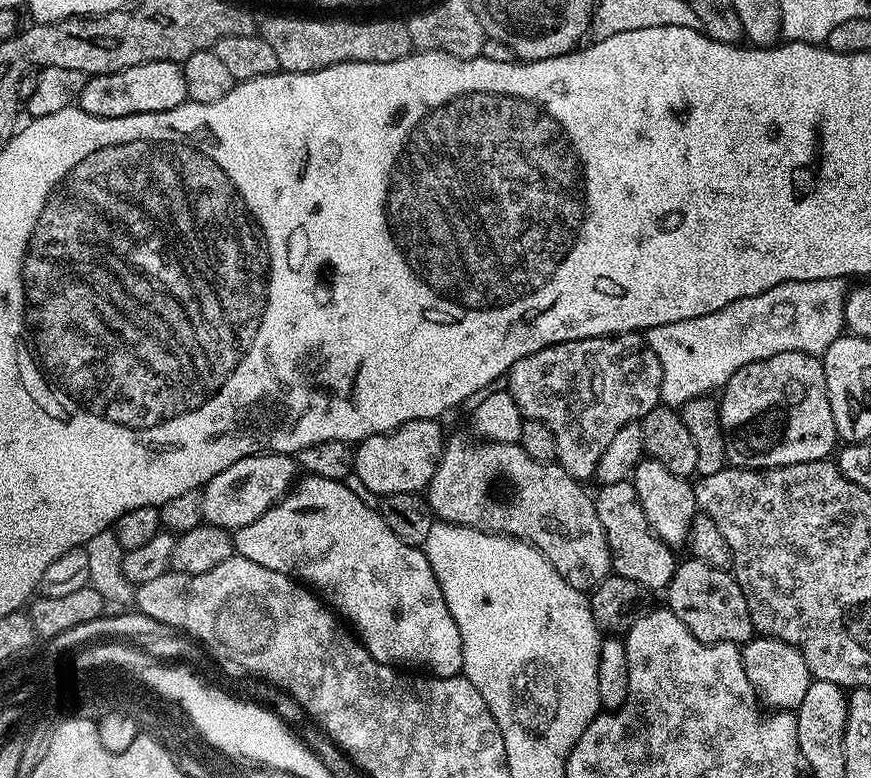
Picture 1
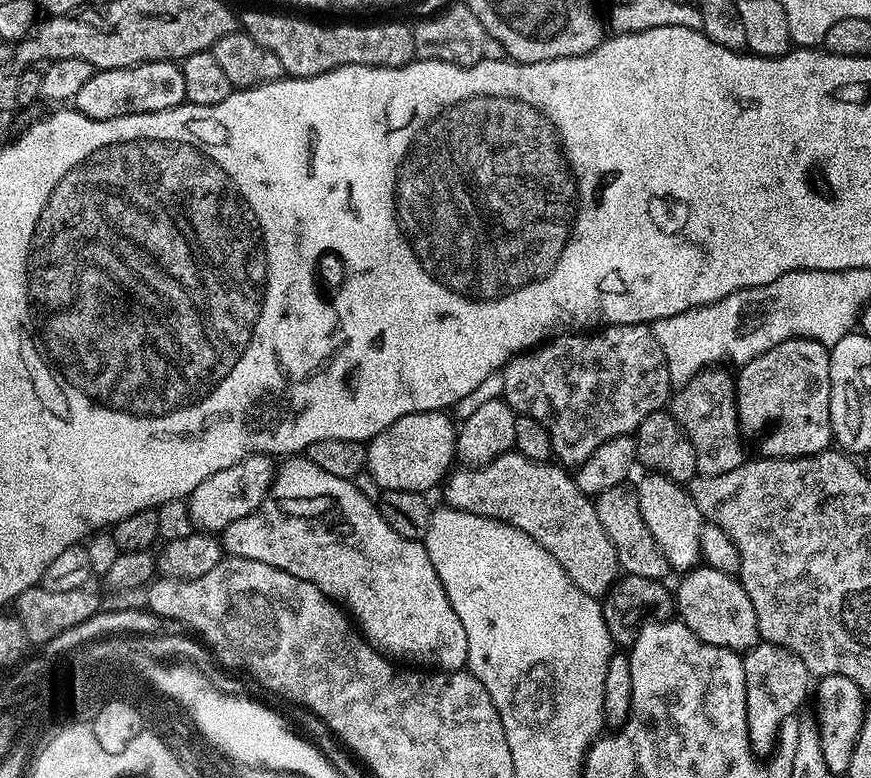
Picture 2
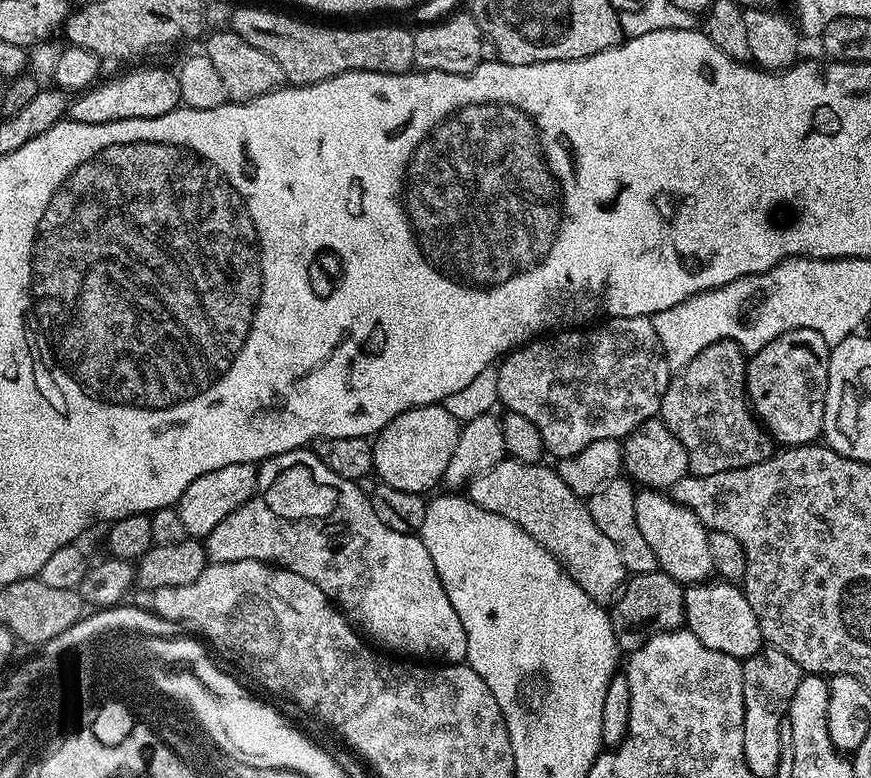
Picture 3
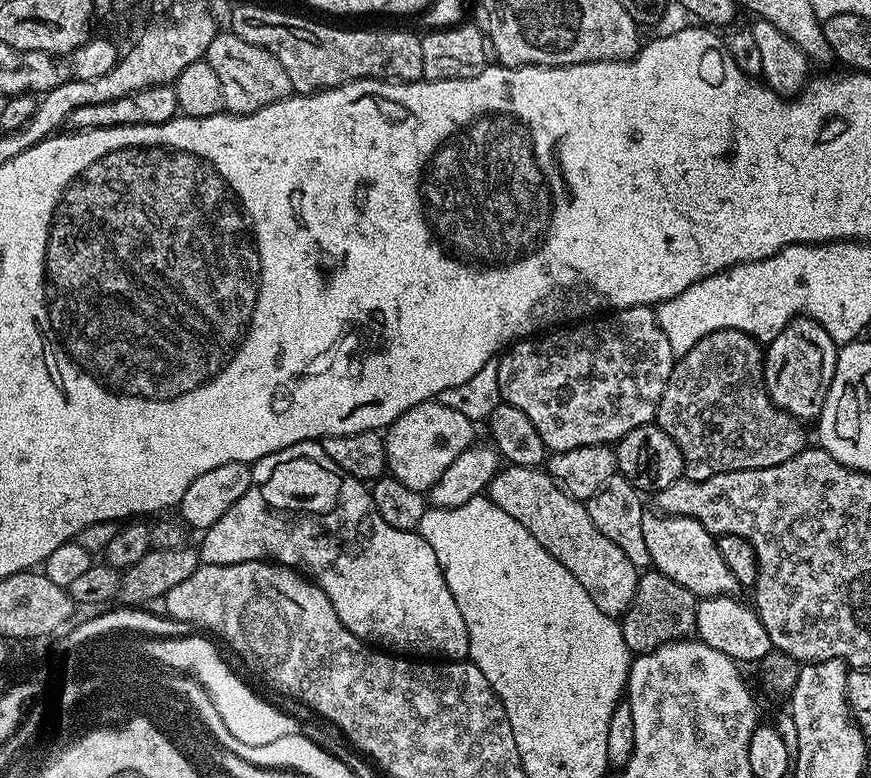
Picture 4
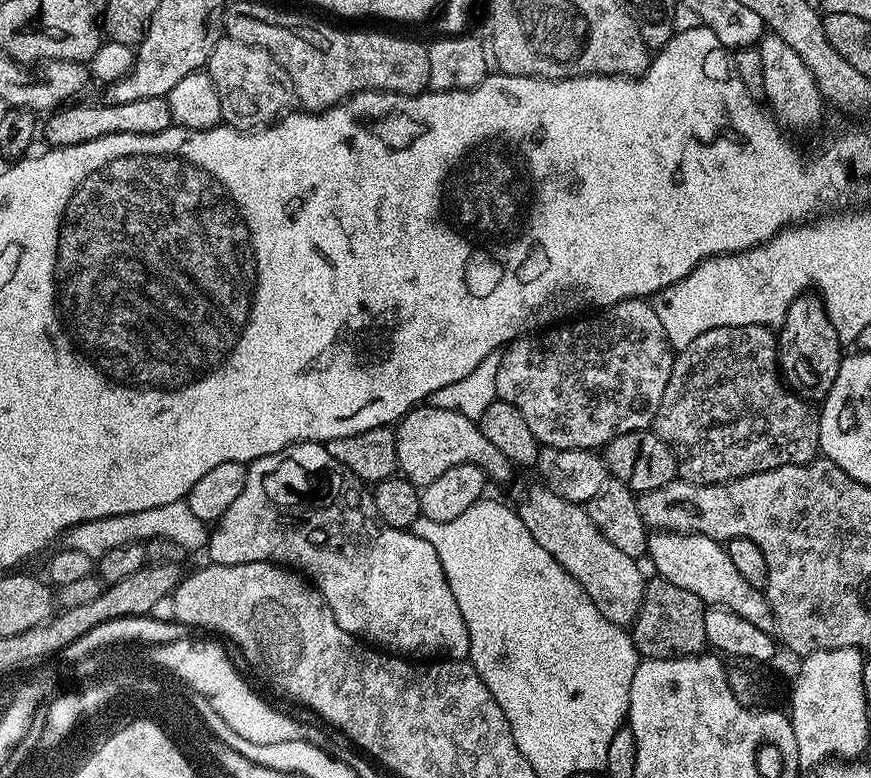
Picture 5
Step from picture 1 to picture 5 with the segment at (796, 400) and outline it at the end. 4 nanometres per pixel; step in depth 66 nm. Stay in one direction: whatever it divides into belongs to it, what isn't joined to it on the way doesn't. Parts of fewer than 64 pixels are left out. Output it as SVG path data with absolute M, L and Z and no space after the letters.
M816 294L794 298L786 310L786 318L778 326L778 372L785 385L801 400L822 402L828 397L830 386L834 386L834 378L838 378L841 359L842 345L834 326L830 326L830 318L824 309L823 300Z

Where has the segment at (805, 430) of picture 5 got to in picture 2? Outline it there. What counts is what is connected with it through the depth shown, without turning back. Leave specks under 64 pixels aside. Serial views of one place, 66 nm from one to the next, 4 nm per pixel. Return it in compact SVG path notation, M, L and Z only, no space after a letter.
M716 366L705 368L690 382L677 387L670 400L672 416L688 434L696 455L696 471L702 476L726 474L726 470L734 470L746 459L745 441L736 422L736 382L720 370Z

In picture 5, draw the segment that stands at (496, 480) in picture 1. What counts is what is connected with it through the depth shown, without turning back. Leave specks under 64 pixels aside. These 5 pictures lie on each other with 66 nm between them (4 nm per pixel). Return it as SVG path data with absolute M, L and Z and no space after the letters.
M535 482L514 504L517 514L526 522L526 530L534 534L534 542L558 562L586 590L590 602L602 610L610 622L631 626L644 605L646 575L637 560L630 554L622 554L602 535L602 530L590 522L590 514L583 504L575 504L550 491L543 482Z

